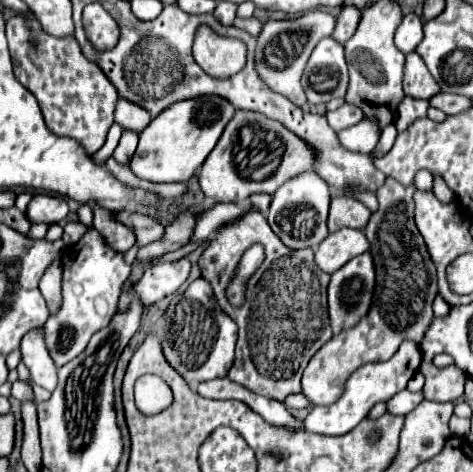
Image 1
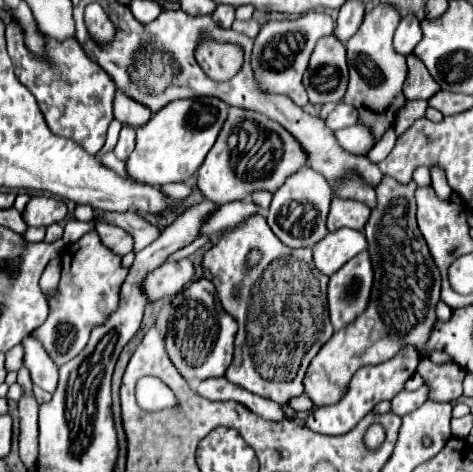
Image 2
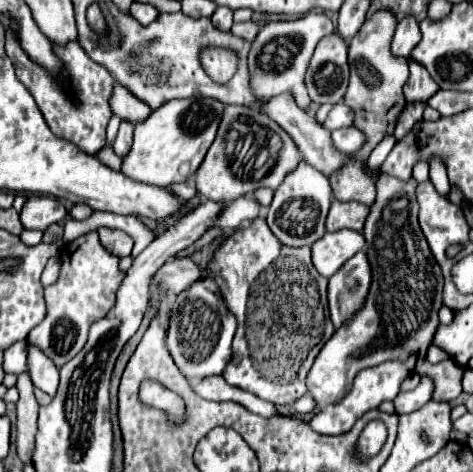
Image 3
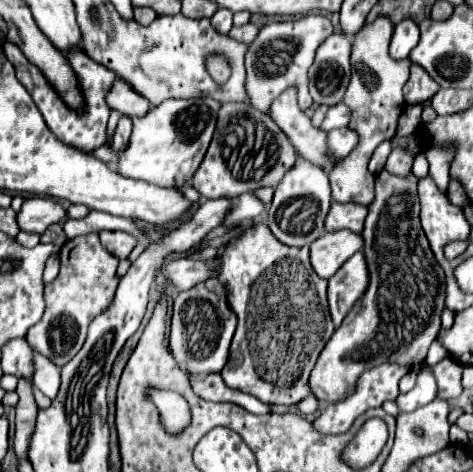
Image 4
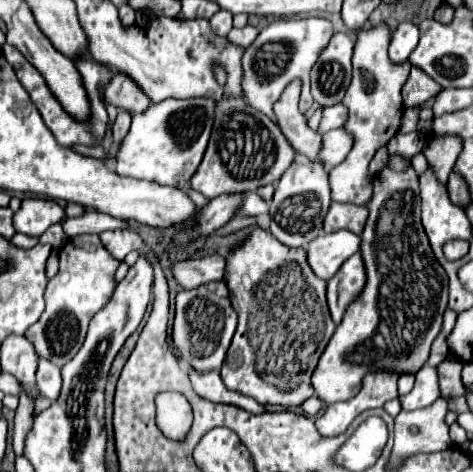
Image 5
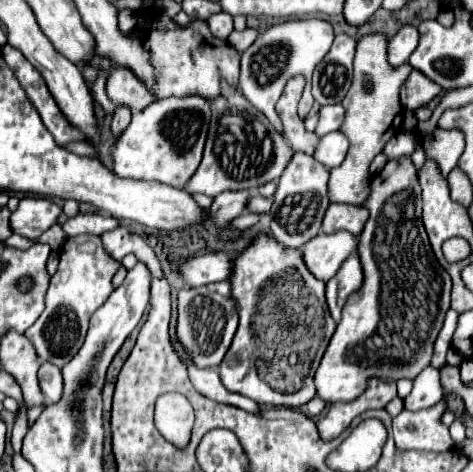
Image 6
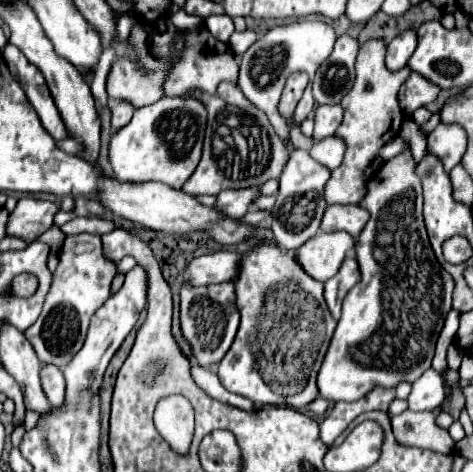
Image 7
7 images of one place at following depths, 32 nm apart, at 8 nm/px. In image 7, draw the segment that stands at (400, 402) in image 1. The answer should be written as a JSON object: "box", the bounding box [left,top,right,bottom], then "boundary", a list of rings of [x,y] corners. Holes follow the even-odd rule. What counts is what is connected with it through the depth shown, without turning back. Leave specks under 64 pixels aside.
{"box":[408,368,446,410],"boundary":[[[428,368],[412,386],[412,392],[408,396],[408,408],[410,410],[428,410],[436,408],[444,402],[446,392],[440,374],[434,368]]]}

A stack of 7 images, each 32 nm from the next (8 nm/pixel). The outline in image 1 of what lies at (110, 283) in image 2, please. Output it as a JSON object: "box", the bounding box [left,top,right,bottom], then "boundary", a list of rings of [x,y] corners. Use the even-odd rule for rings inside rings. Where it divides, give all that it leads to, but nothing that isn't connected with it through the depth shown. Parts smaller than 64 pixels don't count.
{"box":[44,228,130,366],"boundary":[[[90,228],[80,242],[70,246],[64,256],[64,276],[62,276],[62,308],[56,316],[50,316],[44,324],[46,344],[56,366],[64,366],[74,360],[88,346],[94,332],[106,328],[116,314],[116,300],[120,296],[120,286],[130,274],[130,264],[124,260],[124,252],[108,246],[106,238]]]}

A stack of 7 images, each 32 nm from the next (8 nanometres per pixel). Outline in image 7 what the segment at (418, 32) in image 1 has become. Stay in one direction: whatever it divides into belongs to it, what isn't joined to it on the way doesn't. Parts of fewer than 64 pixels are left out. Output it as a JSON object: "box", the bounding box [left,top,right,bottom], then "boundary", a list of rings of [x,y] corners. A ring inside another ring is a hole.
{"box":[386,30,416,70],"boundary":[[[404,30],[402,34],[398,34],[386,48],[386,66],[388,70],[400,70],[402,66],[406,66],[408,58],[412,56],[412,52],[416,50],[416,30]]]}

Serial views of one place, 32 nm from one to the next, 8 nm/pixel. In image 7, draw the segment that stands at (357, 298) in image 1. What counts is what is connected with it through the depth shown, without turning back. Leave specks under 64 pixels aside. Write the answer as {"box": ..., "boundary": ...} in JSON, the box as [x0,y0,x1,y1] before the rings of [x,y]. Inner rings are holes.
{"box":[324,254,360,320],"boundary":[[[348,254],[344,264],[340,266],[338,274],[324,284],[324,298],[330,308],[330,314],[340,320],[340,308],[346,294],[360,282],[360,266],[354,254]]]}

